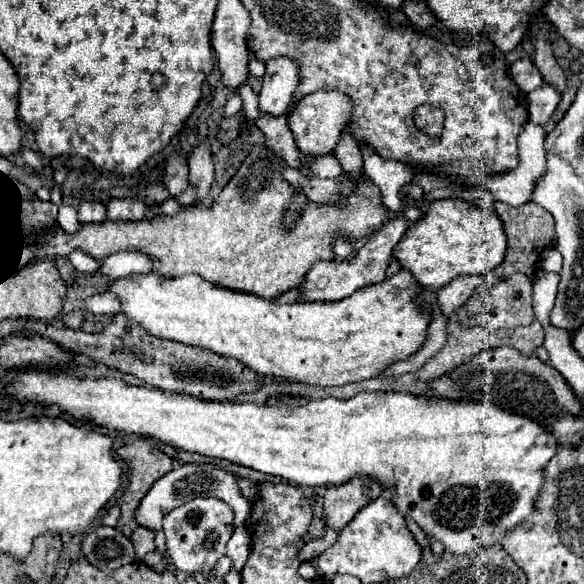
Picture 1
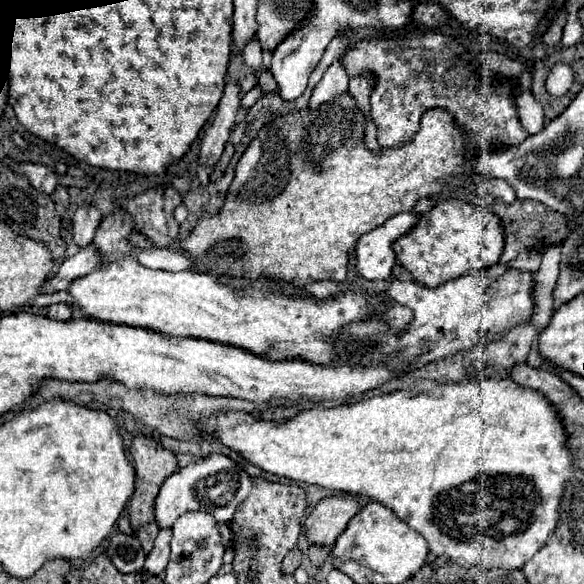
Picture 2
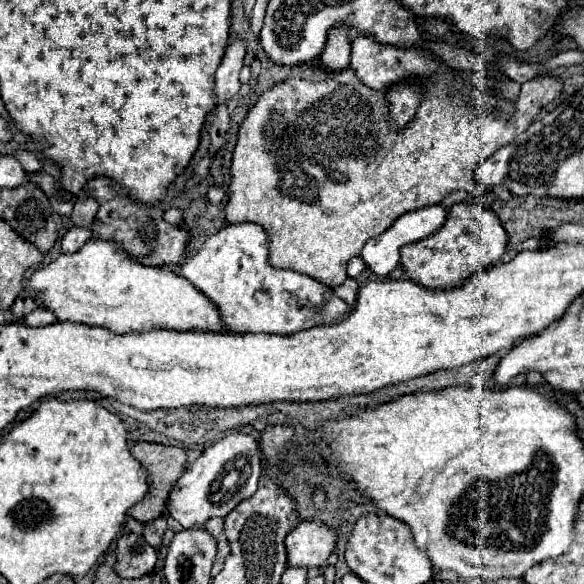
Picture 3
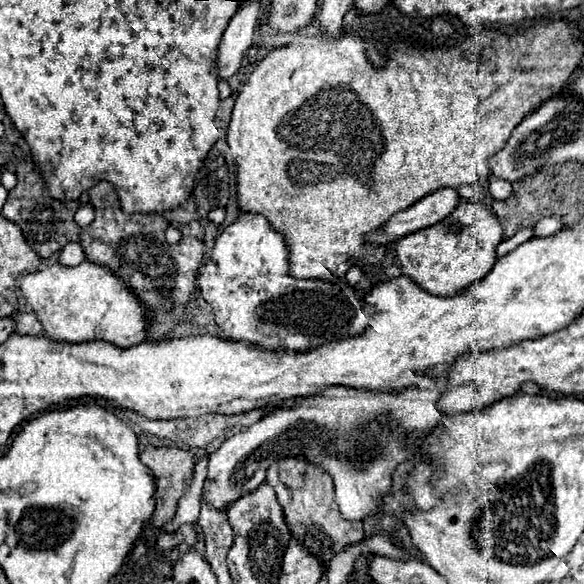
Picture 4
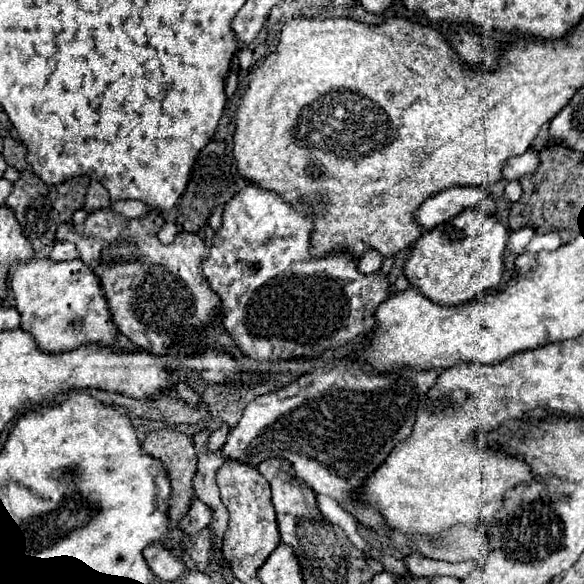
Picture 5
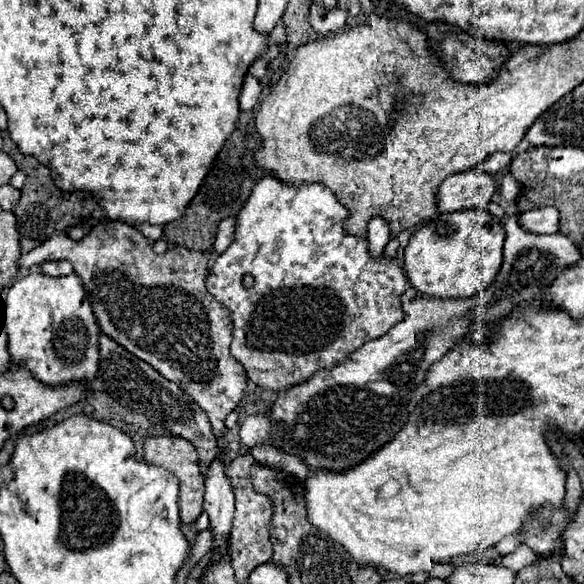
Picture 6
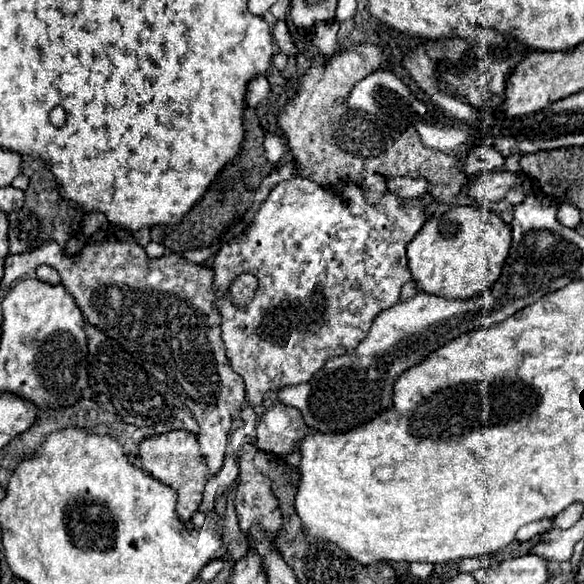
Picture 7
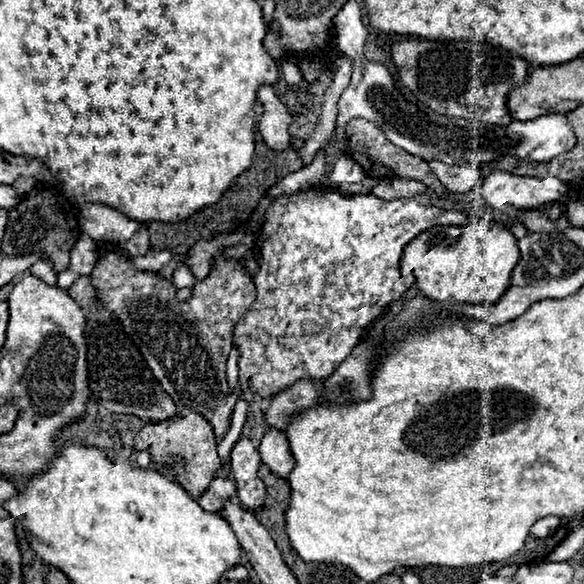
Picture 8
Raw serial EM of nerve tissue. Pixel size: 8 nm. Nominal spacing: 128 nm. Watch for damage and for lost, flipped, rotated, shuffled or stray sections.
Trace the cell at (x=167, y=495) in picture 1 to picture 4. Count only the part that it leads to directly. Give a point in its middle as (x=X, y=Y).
(x=359, y=437)

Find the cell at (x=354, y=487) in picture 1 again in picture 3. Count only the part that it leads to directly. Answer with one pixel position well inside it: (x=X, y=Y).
(x=310, y=544)

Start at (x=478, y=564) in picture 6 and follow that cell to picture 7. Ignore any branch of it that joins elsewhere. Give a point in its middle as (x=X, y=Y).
(x=519, y=578)

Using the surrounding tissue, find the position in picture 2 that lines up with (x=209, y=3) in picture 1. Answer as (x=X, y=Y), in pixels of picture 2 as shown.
(x=221, y=18)

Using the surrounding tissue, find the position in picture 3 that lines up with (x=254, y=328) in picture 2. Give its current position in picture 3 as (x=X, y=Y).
(x=257, y=328)

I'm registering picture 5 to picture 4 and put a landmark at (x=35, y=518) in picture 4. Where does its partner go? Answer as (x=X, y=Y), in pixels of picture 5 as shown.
(x=29, y=508)

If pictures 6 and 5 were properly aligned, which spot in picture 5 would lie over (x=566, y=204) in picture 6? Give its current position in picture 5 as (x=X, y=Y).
(x=569, y=211)

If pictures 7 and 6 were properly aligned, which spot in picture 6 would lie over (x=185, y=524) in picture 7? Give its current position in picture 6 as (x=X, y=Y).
(x=190, y=523)

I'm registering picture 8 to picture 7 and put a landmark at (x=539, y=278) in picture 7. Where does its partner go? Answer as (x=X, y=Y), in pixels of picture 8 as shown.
(x=541, y=282)

